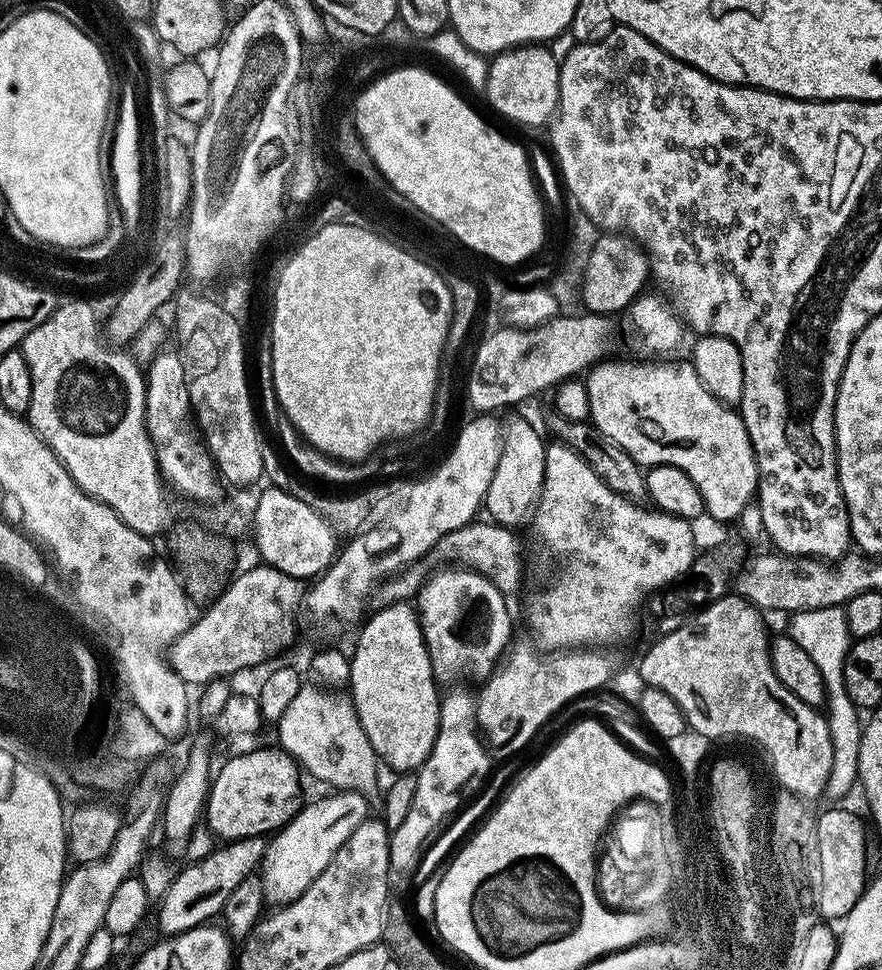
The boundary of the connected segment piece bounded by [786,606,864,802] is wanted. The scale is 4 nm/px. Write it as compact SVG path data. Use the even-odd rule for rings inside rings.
M843 607L834 608L808 608L804 612L791 613L786 632L810 654L811 661L818 666L822 674L826 699L826 719L830 738L834 746L834 762L830 766L830 778L824 787L824 796L832 799L832 802L840 802L843 796L852 792L852 787L857 787L860 779L860 747L862 746L861 713L856 703L846 694L846 682L844 681L844 667L846 666L846 654L851 648L854 637L848 632L848 619Z

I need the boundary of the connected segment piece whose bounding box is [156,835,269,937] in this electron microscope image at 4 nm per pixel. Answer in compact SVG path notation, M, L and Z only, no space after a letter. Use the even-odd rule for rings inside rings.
M247 836L242 840L233 840L213 849L211 853L191 861L179 875L171 879L162 895L156 924L165 937L176 936L179 932L188 932L191 928L207 925L208 920L223 911L230 893L246 876L253 875L265 856L269 839L263 836Z

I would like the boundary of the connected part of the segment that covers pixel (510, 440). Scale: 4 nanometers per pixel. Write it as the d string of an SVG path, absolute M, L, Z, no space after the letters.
M516 416L502 428L501 457L498 458L497 469L494 470L483 507L492 516L491 519L502 528L519 529L519 524L527 525L540 499L540 491L544 485L544 450L546 440L528 420Z

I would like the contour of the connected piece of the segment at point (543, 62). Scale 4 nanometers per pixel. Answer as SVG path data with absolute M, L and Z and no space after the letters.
M525 44L510 48L507 52L498 52L491 57L488 66L488 81L483 91L488 95L492 108L501 112L508 120L517 120L520 124L544 124L555 117L560 106L560 60L551 52L551 47L539 44Z

